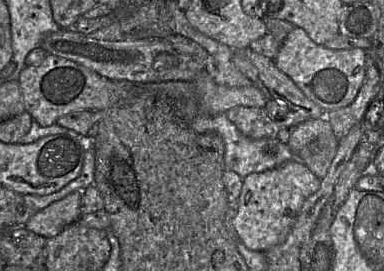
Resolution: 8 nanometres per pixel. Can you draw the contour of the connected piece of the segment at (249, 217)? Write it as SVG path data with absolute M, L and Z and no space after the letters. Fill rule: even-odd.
M290 160L274 169L243 178L238 212L233 225L241 242L250 250L266 252L284 242L305 201L320 187L320 179L300 160Z

